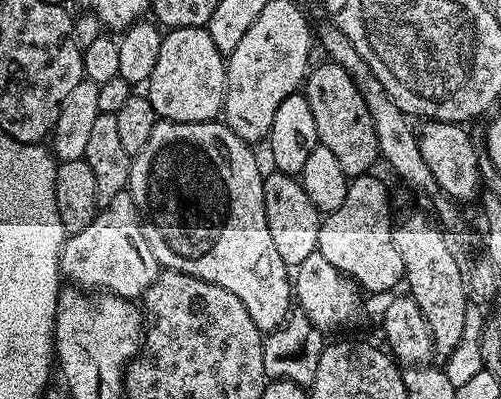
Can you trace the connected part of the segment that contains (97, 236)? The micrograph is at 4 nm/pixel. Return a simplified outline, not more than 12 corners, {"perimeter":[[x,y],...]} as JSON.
{"perimeter":[[129,191],[67,236],[71,286],[141,298],[160,266]]}

